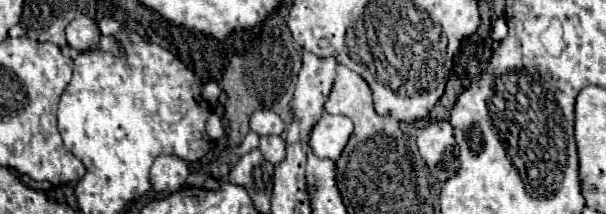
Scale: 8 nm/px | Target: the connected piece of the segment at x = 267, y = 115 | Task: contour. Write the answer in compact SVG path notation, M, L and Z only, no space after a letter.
M255 111L251 115L251 129L259 135L281 135L285 131L285 123L273 111Z

